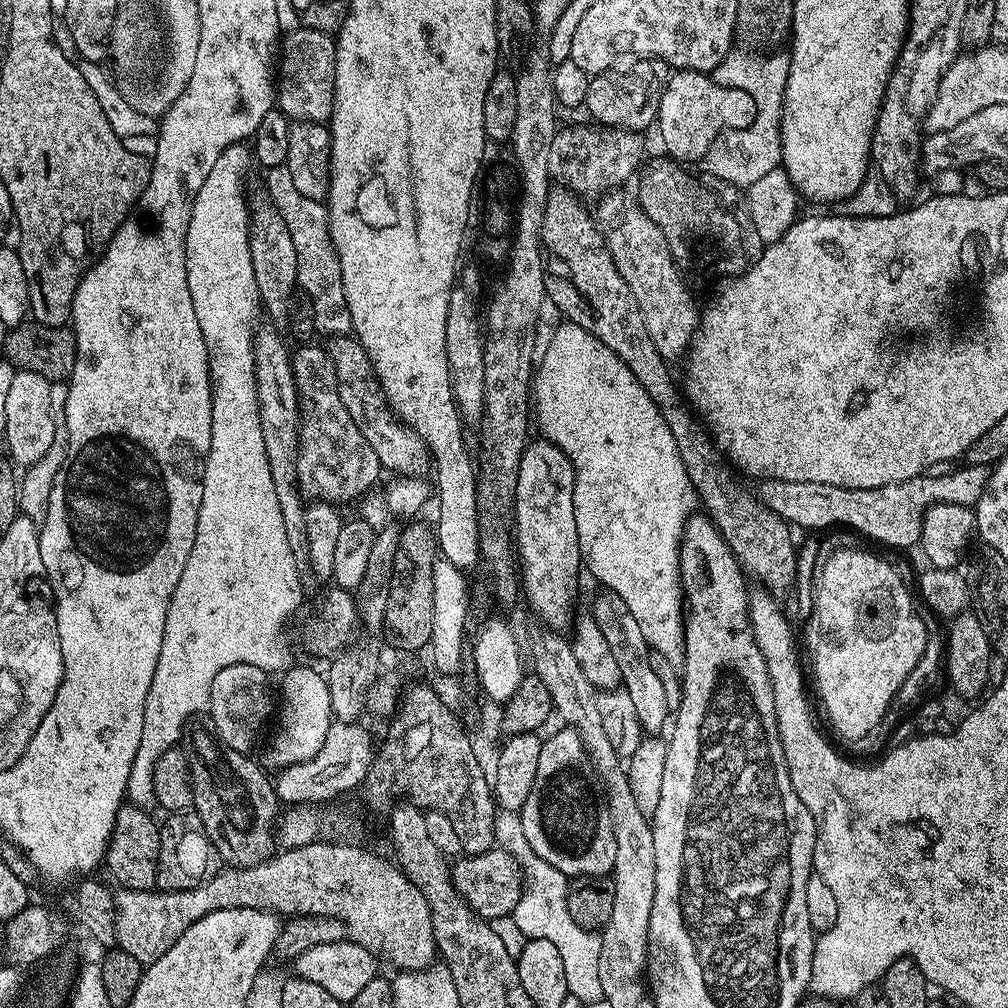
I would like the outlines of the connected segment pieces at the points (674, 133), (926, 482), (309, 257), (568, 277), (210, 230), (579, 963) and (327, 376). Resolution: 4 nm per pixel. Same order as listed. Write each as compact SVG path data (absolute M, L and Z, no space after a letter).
M676 70L671 73L673 76L667 77L666 83L663 85L660 93L660 115L658 117L658 129L660 128L660 140L664 143L664 148L669 157L677 162L689 162L688 160L696 160L696 162L703 161L705 154L712 149L712 145L717 143L721 139L722 133L725 130L731 130L733 128L745 128L750 126L750 122L754 122L756 117L756 103L754 98L750 98L750 94L746 94L744 90L738 90L737 88L727 88L726 86L718 86L718 82L714 82L711 75L702 72L690 72L687 70Z
M968 464L957 472L944 472L941 476L925 474L915 476L906 482L887 484L870 490L854 490L834 486L820 488L820 520L816 520L816 530L828 530L832 525L849 524L856 532L877 540L880 544L889 544L892 548L908 548L921 543L924 515L938 503L960 503L975 506L982 498L984 487L990 475L989 469L982 464Z
M287 164L274 166L267 169L266 187L274 198L282 219L286 222L286 230L290 230L290 238L294 241L294 254L298 254L298 278L296 279L299 291L308 297L314 310L314 326L321 337L346 336L352 332L352 319L350 318L350 306L346 302L346 290L342 286L342 266L338 254L332 245L330 238L330 226L328 225L328 209L323 203L314 198L306 198L294 186L292 175Z
M561 186L562 188L553 187L548 194L548 200L546 204L546 214L544 215L543 222L540 227L540 240L543 249L549 253L551 258L549 261L545 263L545 297L547 301L552 305L552 303L565 315L563 316L569 323L576 324L578 326L582 326L584 330L588 333L594 334L599 341L602 341L604 345L610 347L610 350L614 350L616 354L618 354L621 361L623 361L624 365L630 370L632 374L638 379L639 384L642 386L644 390L648 394L650 394L651 401L654 402L655 405L658 406L660 413L663 418L666 420L666 424L671 428L678 422L678 415L676 416L676 388L678 392L678 386L674 384L674 380L672 378L672 374L669 370L671 368L669 363L663 358L663 356L656 349L656 344L650 338L650 334L648 334L648 330L646 330L646 324L644 324L644 316L640 310L640 306L638 306L638 300L634 297L634 293L632 293L632 289L630 285L626 283L624 278L620 272L618 272L618 268L616 268L616 264L613 260L613 256L610 254L607 245L606 239L604 238L603 231L596 226L593 218L590 216L589 212L584 208L582 201L579 197L576 197L567 187Z
M243 143L231 144L229 148L223 152L222 155L218 158L218 162L214 162L214 170L210 170L208 177L202 182L202 186L197 188L194 193L194 199L192 201L192 213L190 214L190 230L186 230L186 278L188 279L188 285L190 286L190 298L194 302L196 307L196 313L198 314L198 327L204 332L204 342L206 344L206 350L208 351L208 375L212 383L212 441L208 447L206 453L206 459L208 461L205 464L202 464L202 483L204 489L202 490L202 506L198 510L198 526L196 527L196 537L194 538L194 544L190 550L190 556L186 558L186 570L182 570L182 578L178 578L178 586L174 586L174 594L170 598L168 603L168 609L166 610L166 626L164 627L164 637L162 638L162 648L158 654L158 666L154 666L154 682L150 682L150 694L146 694L146 710L144 711L144 721L142 722L142 740L138 742L138 754L134 754L134 766L130 766L130 778L128 779L128 790L126 793L127 803L134 805L135 808L143 808L145 810L152 810L157 807L156 795L154 794L154 768L158 762L158 758L162 758L162 754L166 754L166 750L177 747L181 743L184 726L189 723L193 718L199 717L196 716L201 711L202 713L207 709L208 703L210 702L210 690L212 689L212 683L214 682L215 676L218 674L218 670L226 670L226 666L234 666L235 664L253 664L259 668L265 670L273 670L280 663L283 662L284 656L280 653L280 630L283 628L284 623L288 620L288 615L299 606L300 603L304 600L304 592L300 589L300 572L296 569L296 560L298 560L297 555L290 550L290 542L286 540L286 526L282 522L282 510L278 506L278 494L274 494L274 478L270 478L270 466L268 465L268 459L266 458L266 442L262 442L262 426L260 425L260 407L258 406L258 398L256 397L256 371L254 370L254 350L252 349L252 334L254 331L254 323L252 324L252 318L254 312L259 307L259 294L258 286L254 282L254 266L250 262L250 242L248 241L248 202L246 199L246 175L244 176L244 171L248 168L248 160L250 164L250 152Z
M536 860L536 877L527 881L526 891L521 895L518 906L511 917L518 924L522 934L529 940L546 938L554 942L562 954L562 966L566 966L566 986L573 997L584 1004L600 1004L604 999L602 982L598 975L598 957L602 954L602 942L595 932L588 932L574 918L570 918L568 909L569 877L562 874L550 862Z
M300 346L291 353L292 377L296 380L296 394L298 407L302 413L300 421L300 457L296 462L296 475L298 487L305 497L316 502L323 502L333 506L341 506L347 500L356 500L376 479L382 475L382 469L378 462L378 454L362 438L362 430L354 426L354 418L342 406L342 398L338 394L338 378L334 374L334 362L330 362L327 351L323 347L308 348L312 346Z

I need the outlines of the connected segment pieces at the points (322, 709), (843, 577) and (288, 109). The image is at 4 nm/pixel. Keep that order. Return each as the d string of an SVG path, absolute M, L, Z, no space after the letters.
M292 668L284 676L284 701L279 701L280 729L272 736L268 744L268 760L276 770L289 768L298 762L306 762L322 750L322 742L326 742L326 734L334 722L332 715L332 699L328 689L328 681L323 671L315 672L312 668Z
M840 548L828 561L821 563L818 568L818 575L814 580L814 595L810 601L812 617L808 620L808 648L812 651L812 664L816 667L816 688L820 691L819 703L830 714L828 724L844 740L860 740L868 736L872 731L877 731L882 722L882 714L890 706L890 702L898 694L898 686L906 682L906 674L918 666L918 658L922 658L922 650L926 650L926 626L922 626L922 618L917 605L912 605L912 596L904 585L904 580L883 560L872 552L863 552L860 548Z
M298 27L283 37L278 48L278 87L276 100L281 112L298 120L332 119L336 81L336 42L329 33Z

